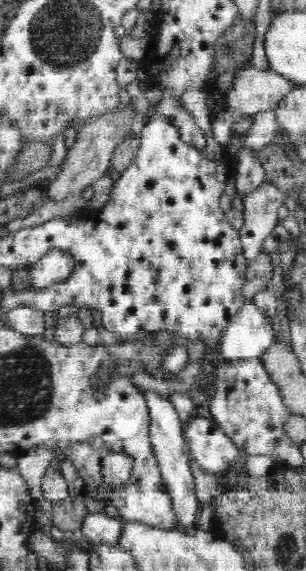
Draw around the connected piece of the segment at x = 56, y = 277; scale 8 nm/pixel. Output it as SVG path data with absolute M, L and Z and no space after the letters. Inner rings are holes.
M50 249L30 267L30 275L36 289L46 289L68 279L75 267L75 258L70 252Z

